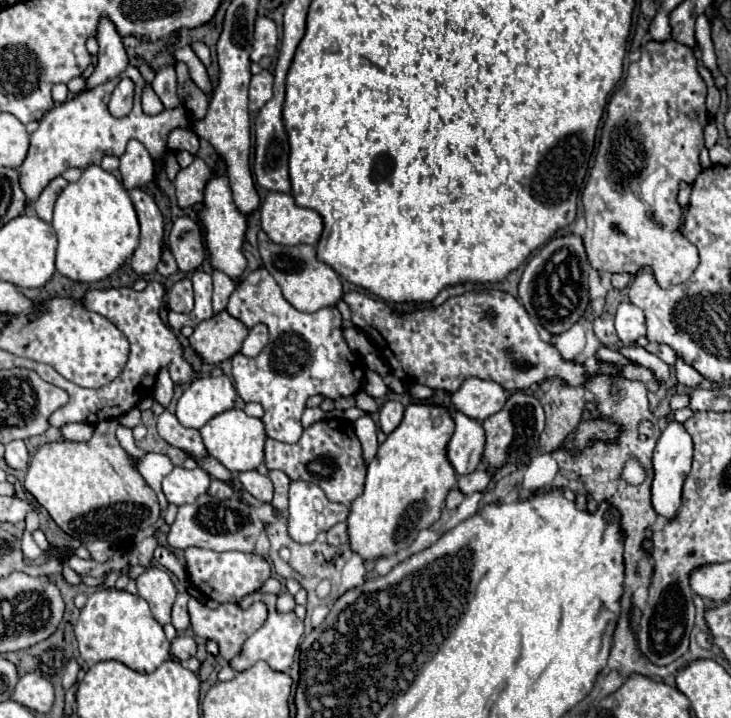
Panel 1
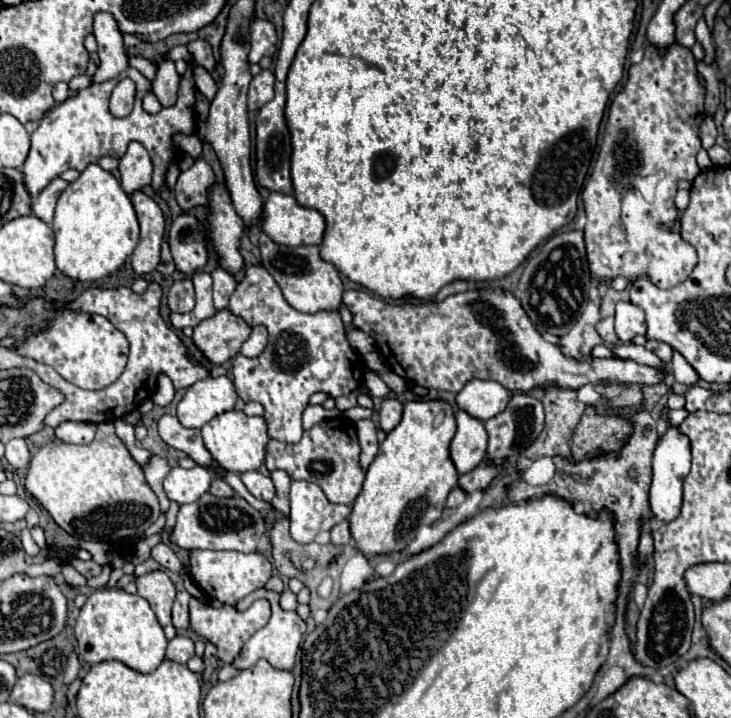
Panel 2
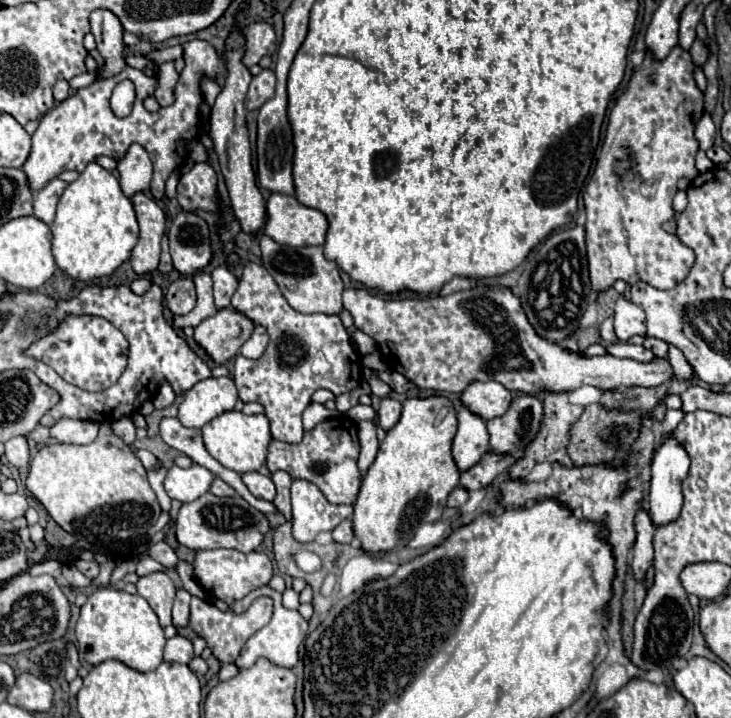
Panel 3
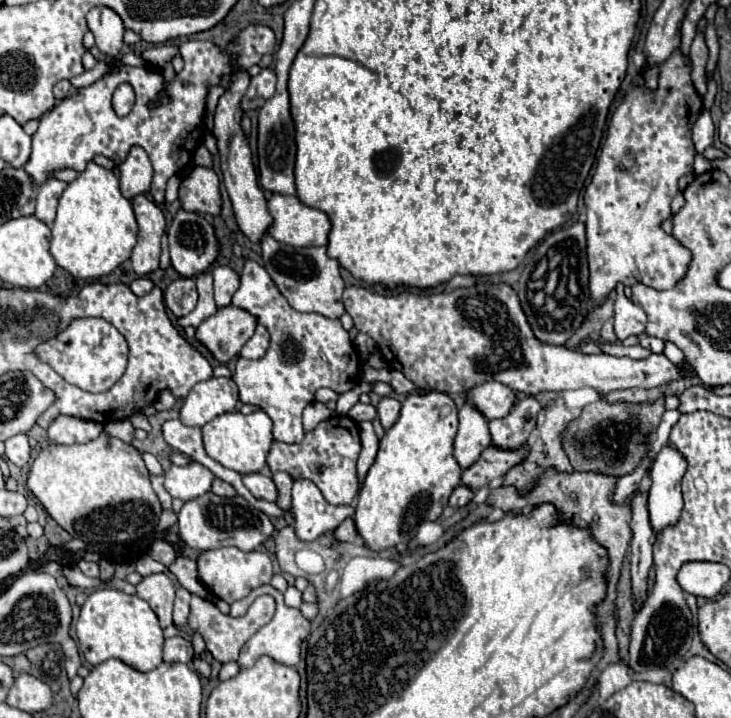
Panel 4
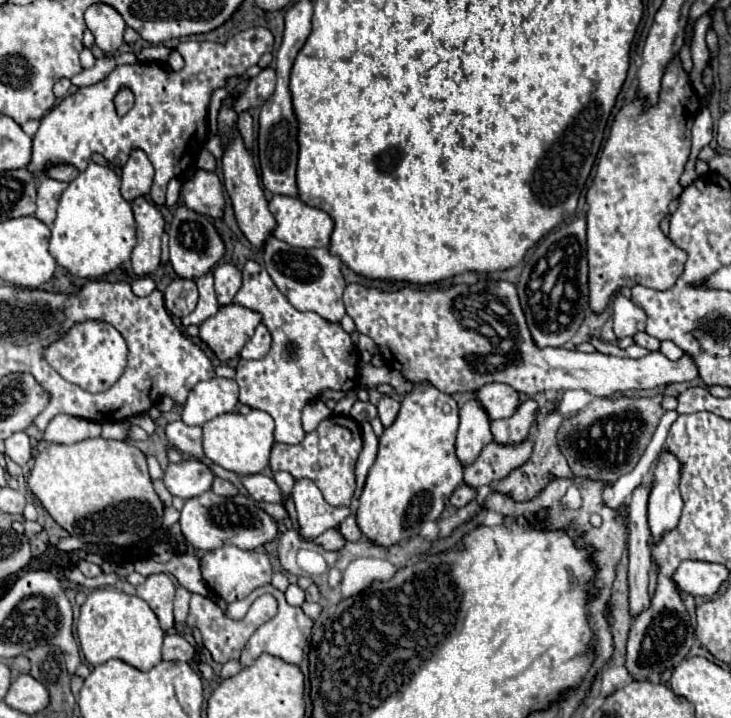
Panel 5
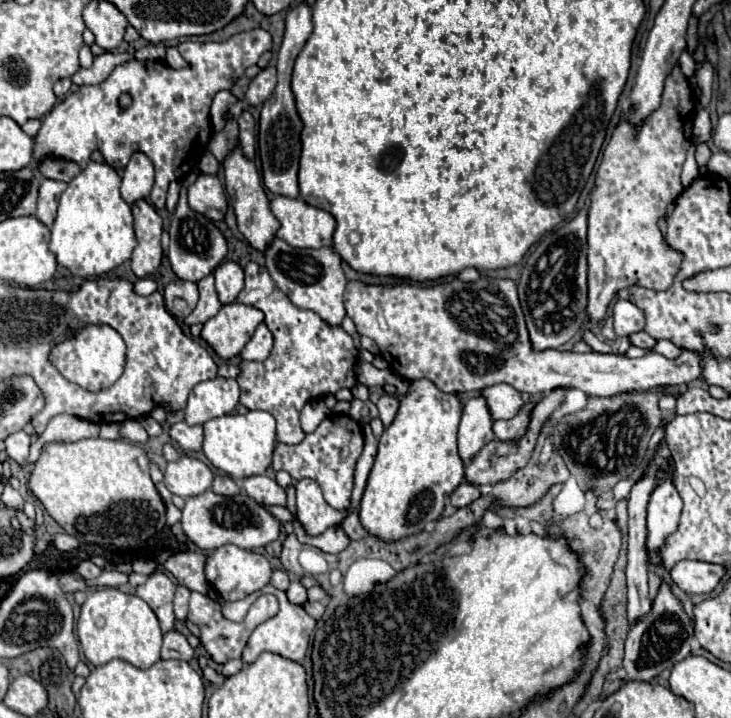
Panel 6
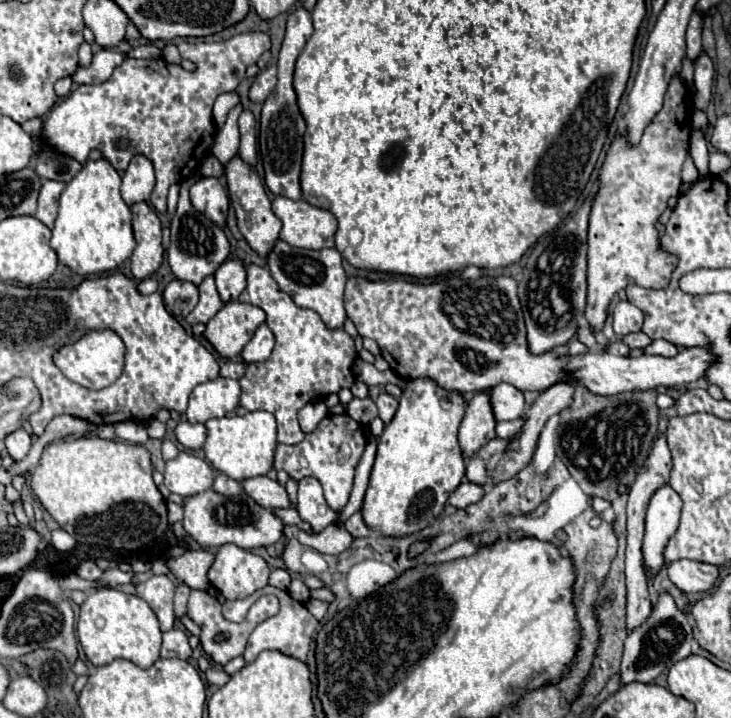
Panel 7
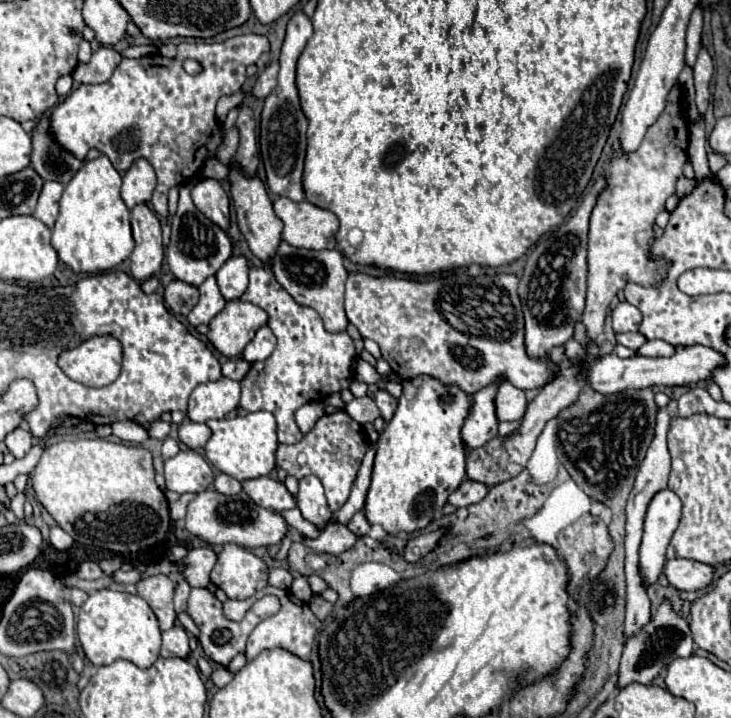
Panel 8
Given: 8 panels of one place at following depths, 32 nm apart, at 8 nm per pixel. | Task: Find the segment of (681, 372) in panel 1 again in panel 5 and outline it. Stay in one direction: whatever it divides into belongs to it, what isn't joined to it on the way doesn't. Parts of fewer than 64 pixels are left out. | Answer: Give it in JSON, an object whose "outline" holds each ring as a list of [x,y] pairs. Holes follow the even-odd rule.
{"outline":[[[662,342],[662,346],[660,346],[660,352],[666,356],[666,358],[670,358],[670,360],[680,360],[682,356],[684,356],[684,352],[674,344],[674,342]]]}

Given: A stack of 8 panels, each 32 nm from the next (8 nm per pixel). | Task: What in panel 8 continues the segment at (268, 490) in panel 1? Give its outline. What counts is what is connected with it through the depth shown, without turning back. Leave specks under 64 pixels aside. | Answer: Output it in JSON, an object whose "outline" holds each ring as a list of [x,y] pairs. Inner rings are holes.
{"outline":[[[260,476],[260,478],[252,478],[252,480],[244,480],[242,482],[244,492],[262,508],[268,510],[288,510],[296,506],[294,496],[286,490],[286,486],[278,480],[272,480],[268,476]]]}

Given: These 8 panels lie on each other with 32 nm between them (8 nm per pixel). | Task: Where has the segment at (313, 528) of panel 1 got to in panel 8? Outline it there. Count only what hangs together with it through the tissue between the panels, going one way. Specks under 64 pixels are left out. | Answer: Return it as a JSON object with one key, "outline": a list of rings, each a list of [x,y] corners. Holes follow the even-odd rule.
{"outline":[[[306,476],[300,480],[296,506],[300,508],[304,520],[312,522],[316,528],[324,528],[334,520],[334,512],[328,508],[322,482],[314,476]]]}

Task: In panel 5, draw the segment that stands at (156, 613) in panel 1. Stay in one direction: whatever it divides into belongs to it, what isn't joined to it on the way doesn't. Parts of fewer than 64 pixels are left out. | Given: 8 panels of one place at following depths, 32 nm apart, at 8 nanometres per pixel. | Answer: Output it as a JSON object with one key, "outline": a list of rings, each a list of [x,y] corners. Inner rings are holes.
{"outline":[[[152,574],[146,578],[144,584],[138,586],[138,596],[148,602],[148,606],[154,610],[154,614],[160,620],[162,630],[168,630],[174,626],[172,616],[172,600],[174,600],[174,584],[166,574]]]}

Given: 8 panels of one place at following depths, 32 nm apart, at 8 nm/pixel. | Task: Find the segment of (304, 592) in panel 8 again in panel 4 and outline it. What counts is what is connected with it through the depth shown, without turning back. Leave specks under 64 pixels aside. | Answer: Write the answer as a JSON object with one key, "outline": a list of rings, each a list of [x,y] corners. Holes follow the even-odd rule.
{"outline":[[[288,586],[288,590],[284,592],[284,604],[290,608],[300,608],[302,592],[298,592],[294,586]]]}

